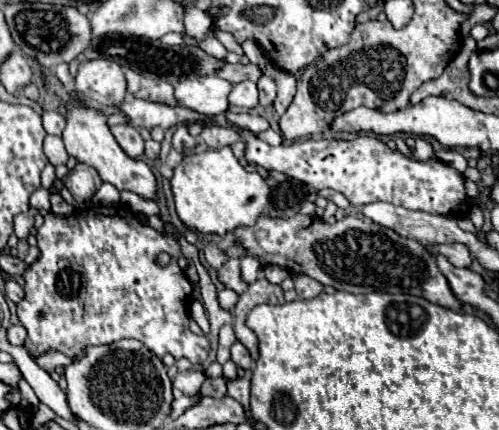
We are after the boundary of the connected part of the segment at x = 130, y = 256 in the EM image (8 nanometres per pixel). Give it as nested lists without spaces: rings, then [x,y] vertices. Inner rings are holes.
[[[120,204],[106,208],[98,206],[76,212],[74,216],[56,216],[54,212],[48,212],[44,216],[44,224],[38,228],[36,240],[40,258],[24,272],[26,298],[22,300],[22,304],[18,304],[18,318],[28,330],[24,348],[30,354],[38,356],[48,348],[54,348],[72,358],[90,344],[108,344],[122,338],[136,338],[158,356],[164,356],[168,352],[176,360],[190,360],[192,366],[200,366],[206,360],[210,350],[208,338],[196,336],[188,328],[188,302],[192,284],[178,266],[182,250],[174,236],[172,224],[168,224],[168,230],[158,232],[140,222],[134,212],[122,208]],[[158,252],[168,252],[172,256],[168,268],[160,268],[156,264],[154,258]],[[38,312],[44,312],[42,320],[38,320]]]

